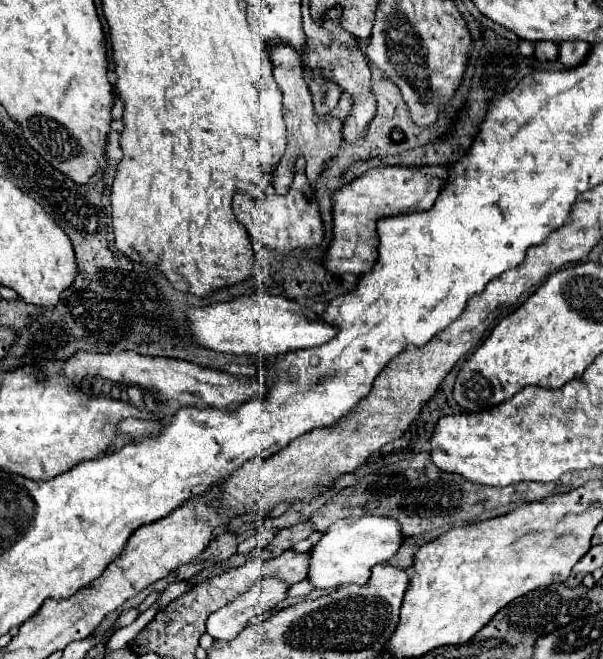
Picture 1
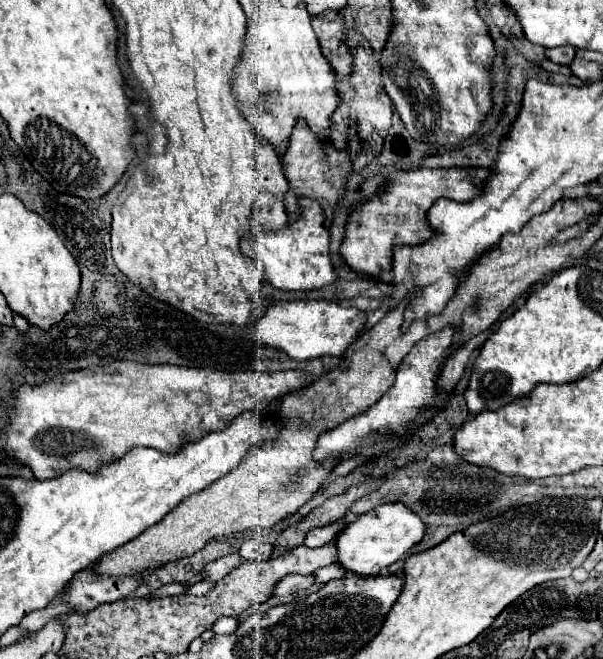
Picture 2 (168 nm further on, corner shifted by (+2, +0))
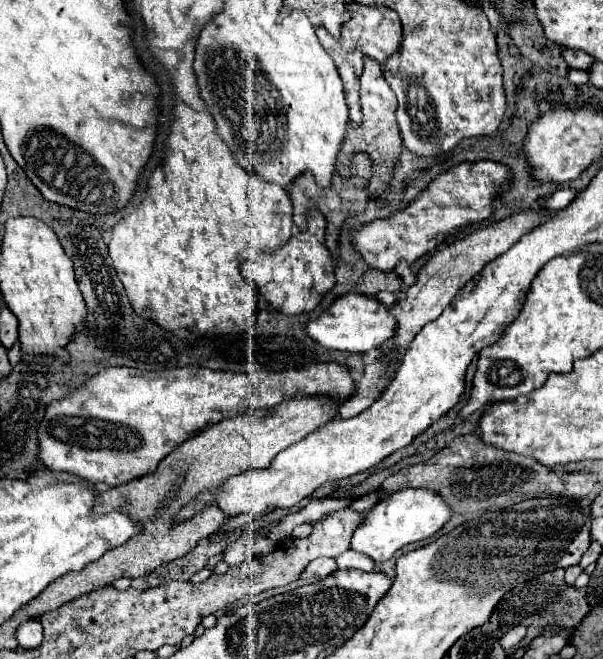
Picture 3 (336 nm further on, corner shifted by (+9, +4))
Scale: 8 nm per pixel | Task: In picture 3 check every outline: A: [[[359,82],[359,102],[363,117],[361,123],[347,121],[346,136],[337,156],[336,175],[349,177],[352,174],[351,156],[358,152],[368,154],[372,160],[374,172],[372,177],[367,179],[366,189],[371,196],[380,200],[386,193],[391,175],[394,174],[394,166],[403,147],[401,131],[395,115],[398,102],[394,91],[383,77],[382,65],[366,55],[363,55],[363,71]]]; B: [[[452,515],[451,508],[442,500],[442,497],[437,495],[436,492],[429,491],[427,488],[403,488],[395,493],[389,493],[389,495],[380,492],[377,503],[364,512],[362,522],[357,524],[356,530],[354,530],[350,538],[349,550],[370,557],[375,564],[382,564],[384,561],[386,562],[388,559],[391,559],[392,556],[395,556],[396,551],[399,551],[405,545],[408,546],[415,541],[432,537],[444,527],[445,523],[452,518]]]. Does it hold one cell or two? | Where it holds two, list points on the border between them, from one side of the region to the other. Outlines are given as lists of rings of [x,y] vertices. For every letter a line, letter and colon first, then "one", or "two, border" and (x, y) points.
A: one
B: one

